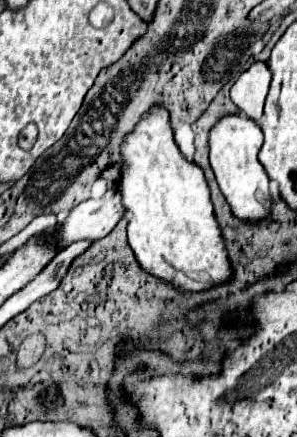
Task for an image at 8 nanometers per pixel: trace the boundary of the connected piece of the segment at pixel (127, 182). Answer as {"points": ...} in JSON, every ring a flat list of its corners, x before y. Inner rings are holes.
{"points":[[153,107,135,127,135,131,123,143,123,175,119,181,119,189,123,193,123,205,127,207,125,217,129,219,127,235,129,245,135,253,139,267,173,285,183,293,201,293,209,291,211,287,223,285,231,279,233,267,227,257,227,247,223,239,223,231,213,213,213,203,209,195,207,181,203,171,195,165,185,161,179,147,175,145,171,127,169,127,169,113,163,107]]}

